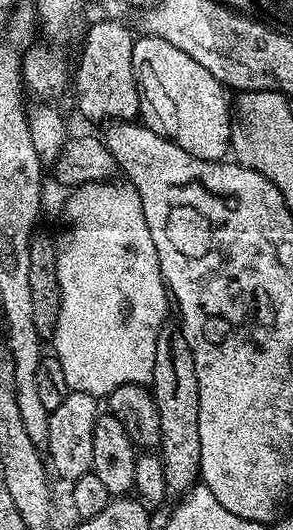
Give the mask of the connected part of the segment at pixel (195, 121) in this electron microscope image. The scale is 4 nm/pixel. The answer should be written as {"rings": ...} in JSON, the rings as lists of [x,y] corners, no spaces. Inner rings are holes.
{"rings":[[[141,35],[133,42],[133,68],[141,96],[139,117],[146,127],[199,159],[220,161],[230,152],[231,97],[207,67],[163,39]]]}

